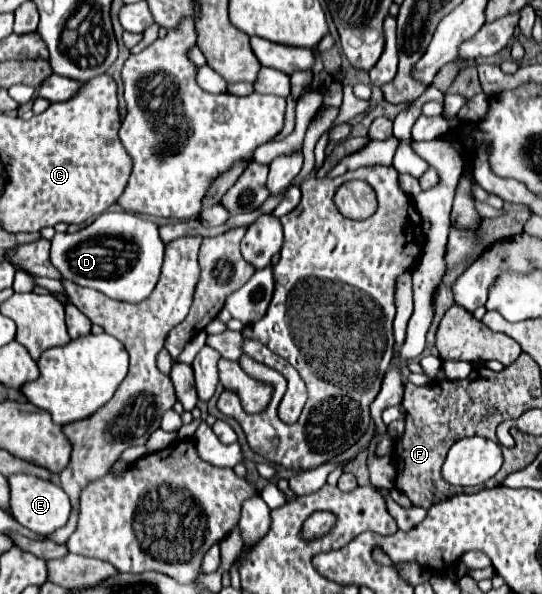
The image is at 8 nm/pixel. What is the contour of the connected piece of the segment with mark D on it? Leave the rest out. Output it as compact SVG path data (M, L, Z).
M103 212L87 228L73 234L69 232L55 234L55 238L51 240L51 264L61 272L63 280L71 280L79 286L99 290L105 296L121 302L141 302L153 292L159 280L163 252L165 252L165 244L159 238L159 226L147 218L141 218L129 212Z

